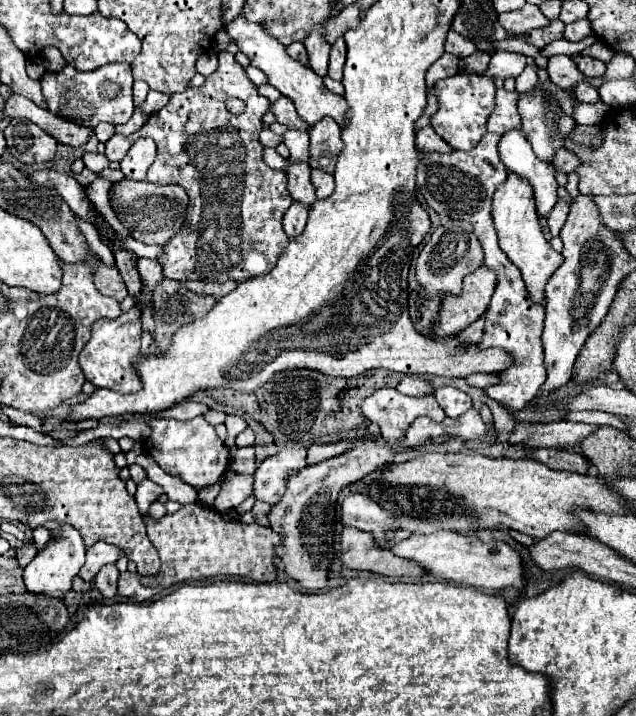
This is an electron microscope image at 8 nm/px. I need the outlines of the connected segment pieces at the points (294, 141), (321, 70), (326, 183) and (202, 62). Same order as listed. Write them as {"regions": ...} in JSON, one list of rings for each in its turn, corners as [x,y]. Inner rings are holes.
{"regions":[[[[286,130],[284,144],[290,150],[290,158],[298,158],[308,162],[308,134],[300,130]]],[[[316,24],[310,32],[310,36],[304,40],[304,46],[308,50],[308,66],[318,74],[318,76],[326,76],[326,66],[328,66],[328,54],[330,54],[330,44],[324,40],[322,34],[324,26]]],[[[312,170],[312,184],[318,198],[328,198],[334,192],[334,176],[326,174],[324,170]]],[[[204,54],[202,58],[198,58],[196,62],[196,72],[202,76],[210,76],[218,66],[218,54]]]]}

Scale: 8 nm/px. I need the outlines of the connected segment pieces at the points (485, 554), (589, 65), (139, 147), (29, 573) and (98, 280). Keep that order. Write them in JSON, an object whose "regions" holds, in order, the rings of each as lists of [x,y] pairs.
{"regions":[[[[440,530],[430,536],[412,534],[408,540],[392,546],[392,552],[402,558],[418,562],[432,576],[438,576],[438,578],[444,578],[448,582],[456,582],[462,586],[492,588],[492,590],[500,590],[500,588],[508,588],[508,586],[512,586],[516,590],[524,590],[524,586],[526,586],[520,554],[516,550],[512,550],[508,544],[504,544],[502,540],[484,542],[480,538],[468,538],[468,536],[460,536],[456,532]]],[[[576,54],[576,56],[572,56],[572,60],[578,64],[580,72],[582,72],[584,76],[588,76],[588,78],[600,78],[600,76],[604,76],[604,72],[606,72],[606,64],[600,62],[600,60],[594,60],[594,58],[590,58],[590,56]]],[[[138,138],[132,148],[128,150],[128,154],[122,158],[120,162],[120,170],[124,172],[126,178],[132,180],[144,180],[146,178],[146,170],[150,168],[150,164],[156,158],[156,144],[152,138]]],[[[62,526],[60,534],[62,534],[60,540],[52,536],[48,546],[42,552],[38,552],[38,556],[24,568],[24,584],[26,584],[26,590],[30,590],[32,594],[46,594],[50,598],[64,598],[64,594],[72,588],[74,576],[84,566],[86,548],[84,548],[84,542],[82,542],[78,530],[74,530],[72,526]]],[[[98,260],[94,266],[94,284],[102,294],[106,294],[118,302],[122,302],[128,296],[126,284],[124,284],[118,268],[106,266],[106,264],[102,264],[102,260]]]]}

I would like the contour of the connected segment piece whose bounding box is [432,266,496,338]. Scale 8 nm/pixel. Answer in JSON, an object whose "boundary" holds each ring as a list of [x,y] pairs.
{"boundary":[[[480,266],[476,272],[468,274],[464,278],[462,294],[446,294],[446,298],[442,298],[438,324],[432,326],[432,334],[440,338],[458,336],[468,324],[486,312],[494,286],[496,274],[486,266]]]}

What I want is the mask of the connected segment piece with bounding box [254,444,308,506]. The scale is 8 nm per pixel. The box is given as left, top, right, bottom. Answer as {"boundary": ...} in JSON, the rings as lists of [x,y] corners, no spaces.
{"boundary":[[[286,446],[278,456],[264,460],[254,474],[254,498],[270,506],[278,504],[286,490],[286,476],[306,466],[306,446]]]}

